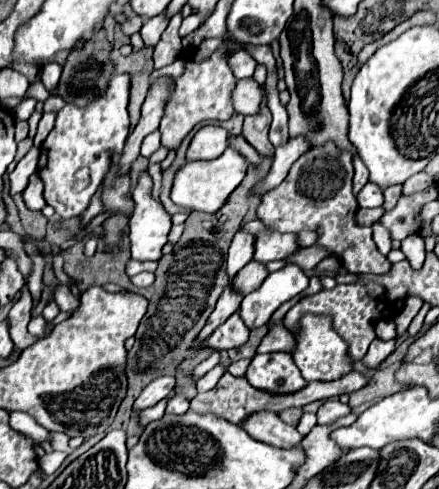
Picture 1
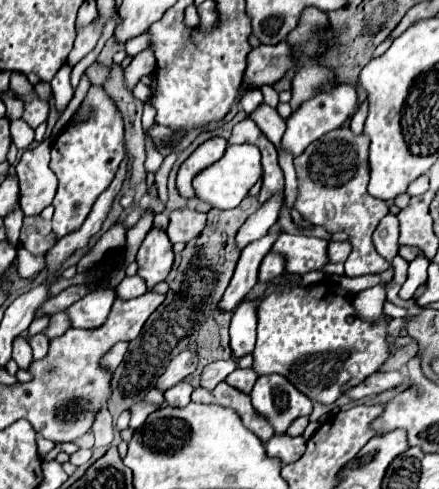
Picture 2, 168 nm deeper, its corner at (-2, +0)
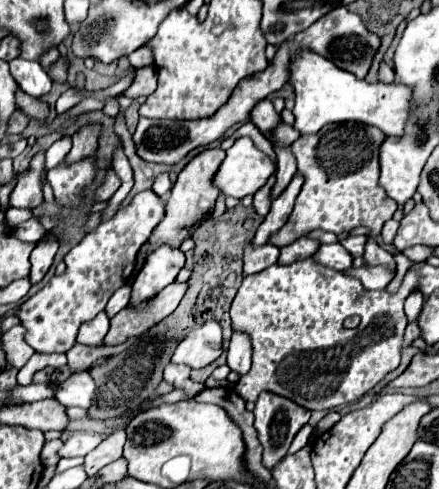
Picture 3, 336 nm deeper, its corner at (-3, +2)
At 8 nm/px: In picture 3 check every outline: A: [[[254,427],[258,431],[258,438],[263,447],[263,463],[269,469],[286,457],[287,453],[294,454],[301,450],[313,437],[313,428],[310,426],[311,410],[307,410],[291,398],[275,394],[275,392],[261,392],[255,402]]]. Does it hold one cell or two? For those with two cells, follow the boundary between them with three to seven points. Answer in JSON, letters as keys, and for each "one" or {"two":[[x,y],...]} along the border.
{"A":{"two":[[307,423],[293,437],[287,449],[288,452]]}}

